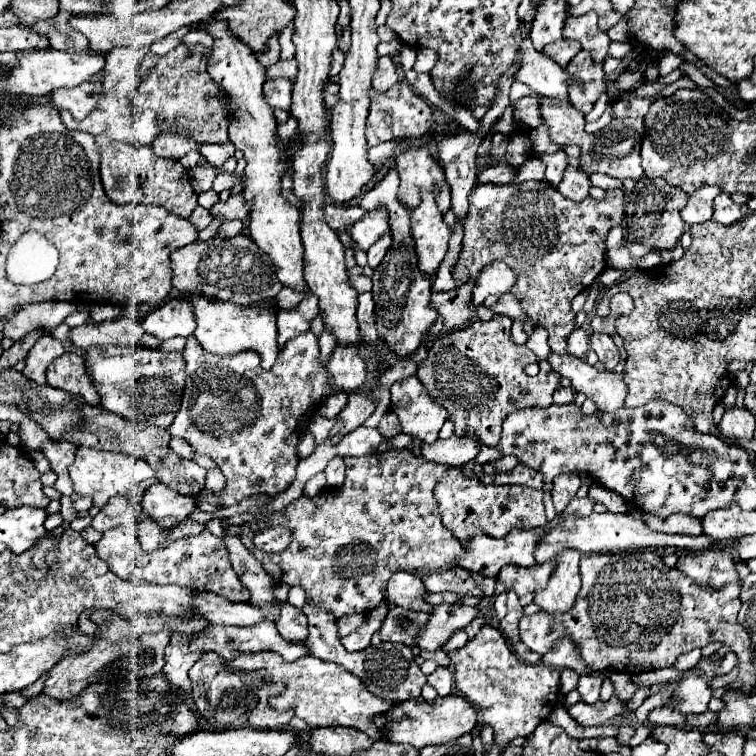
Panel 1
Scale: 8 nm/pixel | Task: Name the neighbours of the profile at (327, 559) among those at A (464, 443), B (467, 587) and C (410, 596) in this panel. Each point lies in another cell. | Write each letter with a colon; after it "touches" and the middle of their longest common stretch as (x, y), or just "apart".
A: touches (434, 462)
B: touches (438, 571)
C: touches (397, 572)

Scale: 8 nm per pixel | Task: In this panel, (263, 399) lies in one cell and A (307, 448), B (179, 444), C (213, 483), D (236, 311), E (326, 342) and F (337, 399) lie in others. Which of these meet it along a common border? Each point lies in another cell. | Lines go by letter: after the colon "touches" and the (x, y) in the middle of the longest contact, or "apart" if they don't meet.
A: touches (297, 445)
B: touches (186, 441)
C: touches (223, 480)
D: touches (238, 353)
E: touches (319, 354)
F: touches (320, 404)

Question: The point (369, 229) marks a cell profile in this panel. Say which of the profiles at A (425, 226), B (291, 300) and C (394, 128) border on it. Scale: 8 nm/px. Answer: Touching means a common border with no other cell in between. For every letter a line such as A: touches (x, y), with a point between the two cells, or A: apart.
A: apart
B: apart
C: apart

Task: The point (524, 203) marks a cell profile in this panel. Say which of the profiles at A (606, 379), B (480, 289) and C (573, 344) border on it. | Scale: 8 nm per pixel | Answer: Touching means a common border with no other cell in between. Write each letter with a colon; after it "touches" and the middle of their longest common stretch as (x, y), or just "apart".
A: touches (559, 353)
B: touches (504, 262)
C: touches (566, 339)

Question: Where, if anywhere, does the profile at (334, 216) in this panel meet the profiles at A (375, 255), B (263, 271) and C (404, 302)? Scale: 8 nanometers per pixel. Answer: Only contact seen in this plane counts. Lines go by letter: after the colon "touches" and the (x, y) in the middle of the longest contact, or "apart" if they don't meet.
A: apart
B: apart
C: touches (360, 206)

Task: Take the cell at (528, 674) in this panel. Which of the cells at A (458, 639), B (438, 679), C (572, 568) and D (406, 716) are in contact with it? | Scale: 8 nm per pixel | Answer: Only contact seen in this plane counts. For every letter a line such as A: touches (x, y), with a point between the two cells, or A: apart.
A: touches (460, 647)
B: touches (453, 678)
C: apart
D: touches (472, 704)

